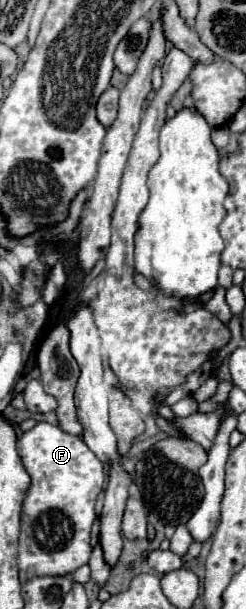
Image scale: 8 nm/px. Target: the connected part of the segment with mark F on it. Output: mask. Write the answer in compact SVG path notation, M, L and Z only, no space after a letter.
M37 423L31 431L25 431L17 441L17 451L25 471L31 477L29 493L21 511L21 537L19 537L19 573L23 579L37 575L71 575L77 567L85 565L91 557L89 531L95 519L95 499L105 487L103 463L97 455L75 435L67 435L57 425Z

